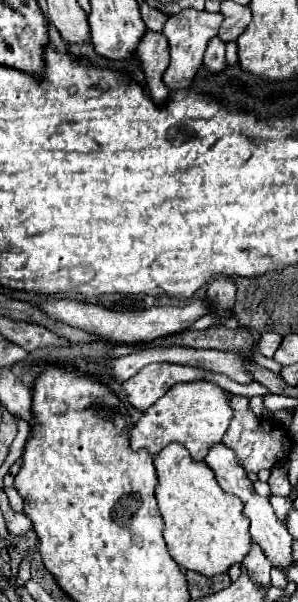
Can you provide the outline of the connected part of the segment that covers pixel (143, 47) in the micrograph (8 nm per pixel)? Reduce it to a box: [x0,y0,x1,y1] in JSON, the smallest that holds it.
[137,32,169,104]

